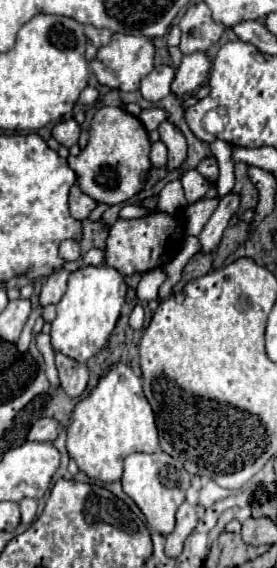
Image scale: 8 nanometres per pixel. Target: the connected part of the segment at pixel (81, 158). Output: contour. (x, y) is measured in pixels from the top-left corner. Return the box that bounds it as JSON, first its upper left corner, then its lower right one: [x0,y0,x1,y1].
[68,107,152,205]

